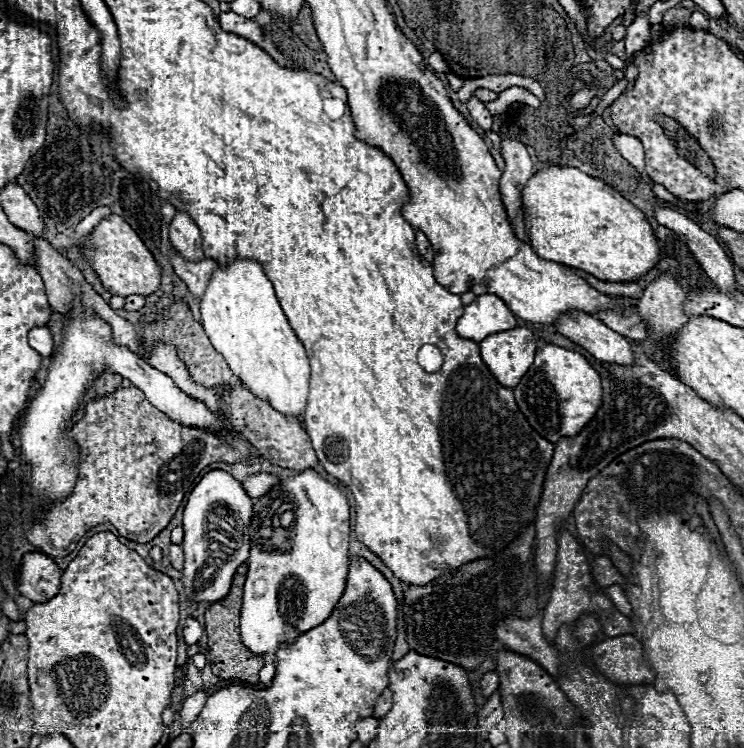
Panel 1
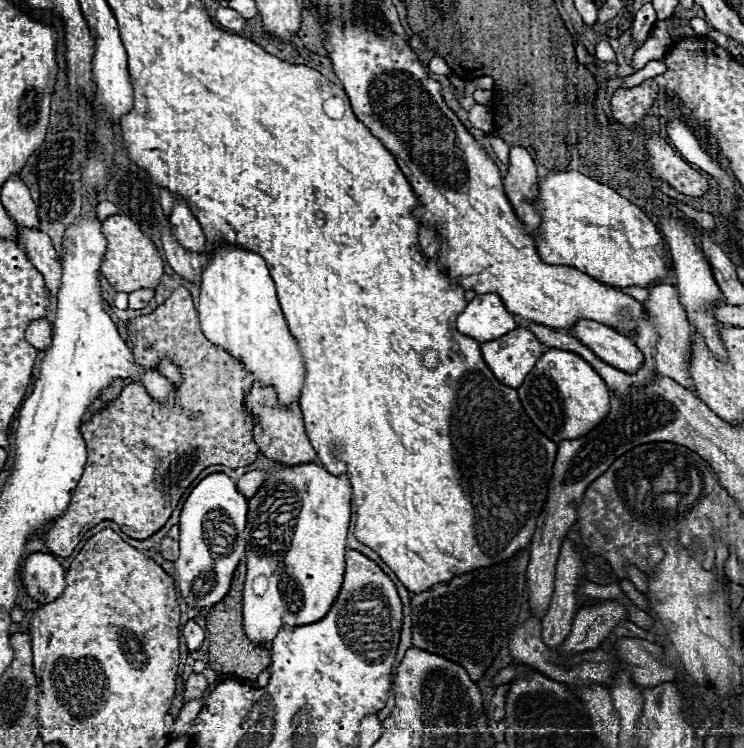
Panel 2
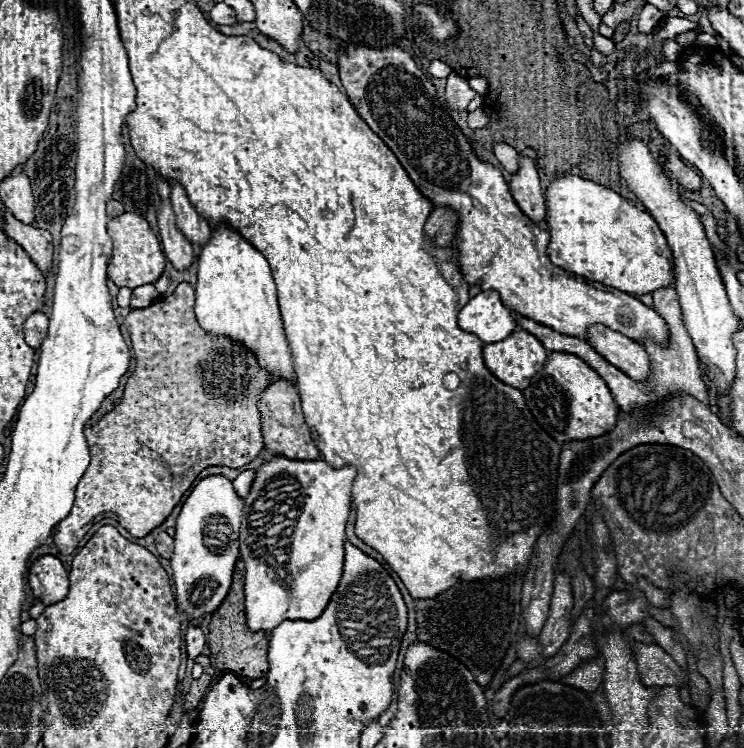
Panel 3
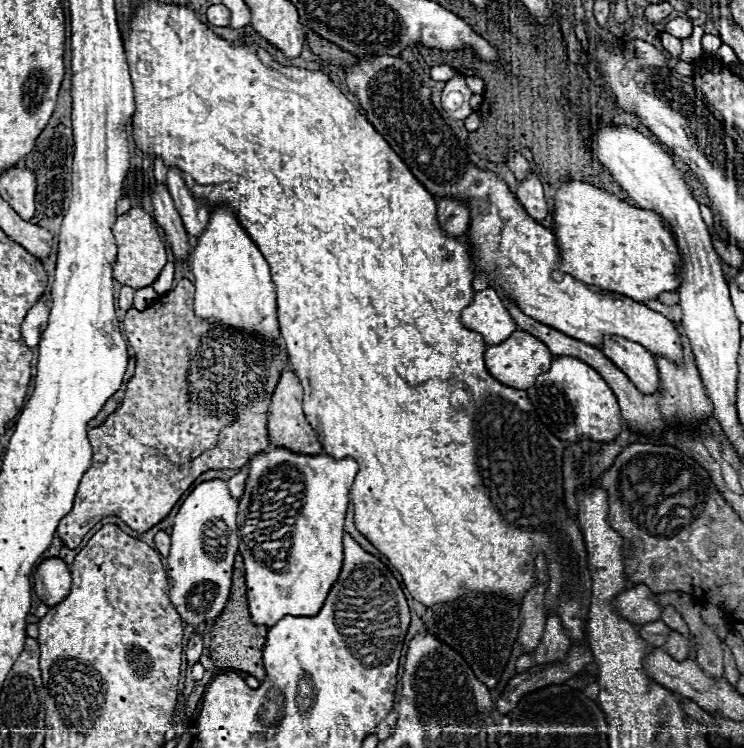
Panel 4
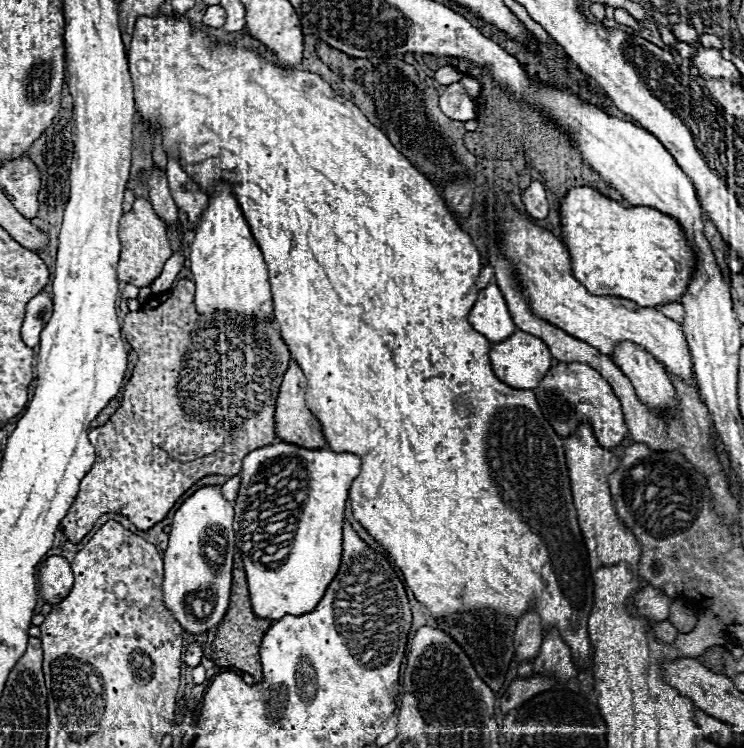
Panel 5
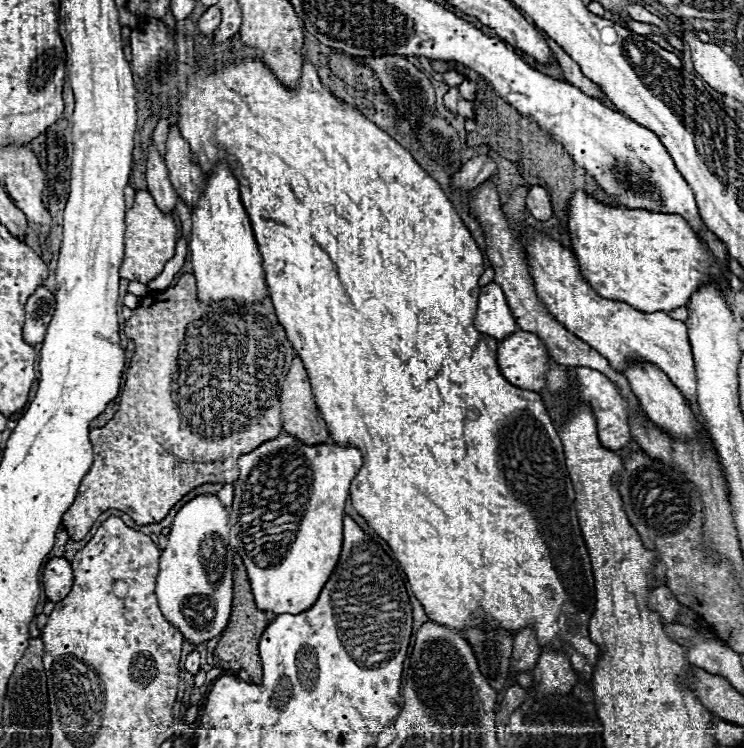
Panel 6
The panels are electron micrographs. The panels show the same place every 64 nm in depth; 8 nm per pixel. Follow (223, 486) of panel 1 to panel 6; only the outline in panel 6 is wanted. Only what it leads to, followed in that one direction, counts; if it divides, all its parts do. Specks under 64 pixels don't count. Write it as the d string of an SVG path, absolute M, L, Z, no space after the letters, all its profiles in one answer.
M200 494L184 504L172 522L168 546L160 556L156 594L164 616L192 644L220 636L232 608L232 552L228 552L228 508L216 494Z

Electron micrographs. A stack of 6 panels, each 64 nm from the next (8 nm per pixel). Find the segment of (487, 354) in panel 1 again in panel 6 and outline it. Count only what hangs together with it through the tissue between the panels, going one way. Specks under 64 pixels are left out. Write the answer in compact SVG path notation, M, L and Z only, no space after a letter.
M516 330L498 344L496 362L500 374L522 390L538 392L546 386L548 374L548 350L544 342L524 330Z

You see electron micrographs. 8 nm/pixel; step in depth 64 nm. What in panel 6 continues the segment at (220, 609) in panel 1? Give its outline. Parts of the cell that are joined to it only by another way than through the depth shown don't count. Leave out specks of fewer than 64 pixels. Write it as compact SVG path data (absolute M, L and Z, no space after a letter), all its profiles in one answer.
M234 556L234 602L230 612L230 622L220 634L218 646L214 648L214 666L220 666L222 670L246 670L254 684L262 682L262 662L258 654L258 642L262 638L262 632L276 616L272 612L260 612L252 598L252 588L246 576L246 568L238 556Z

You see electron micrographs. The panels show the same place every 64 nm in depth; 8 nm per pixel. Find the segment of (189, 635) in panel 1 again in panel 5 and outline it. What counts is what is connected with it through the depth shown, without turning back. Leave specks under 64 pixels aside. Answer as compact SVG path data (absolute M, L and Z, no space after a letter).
M194 642L194 644L188 646L186 656L184 656L184 662L186 662L190 668L194 668L194 666L200 664L200 660L202 660L202 648L200 648L198 642Z

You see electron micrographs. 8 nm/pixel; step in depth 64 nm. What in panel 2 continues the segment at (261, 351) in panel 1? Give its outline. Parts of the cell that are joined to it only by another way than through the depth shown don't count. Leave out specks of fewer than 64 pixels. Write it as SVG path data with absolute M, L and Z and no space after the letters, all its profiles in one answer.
M220 246L212 254L208 254L208 258L210 258L210 264L202 274L200 302L196 308L204 336L212 344L224 348L234 360L238 360L240 366L244 366L244 370L248 370L256 378L256 384L260 388L274 388L280 404L284 406L298 404L304 388L304 376L306 376L304 358L282 316L280 304L276 298L276 288L268 274L266 262L258 254L242 250L238 246Z

